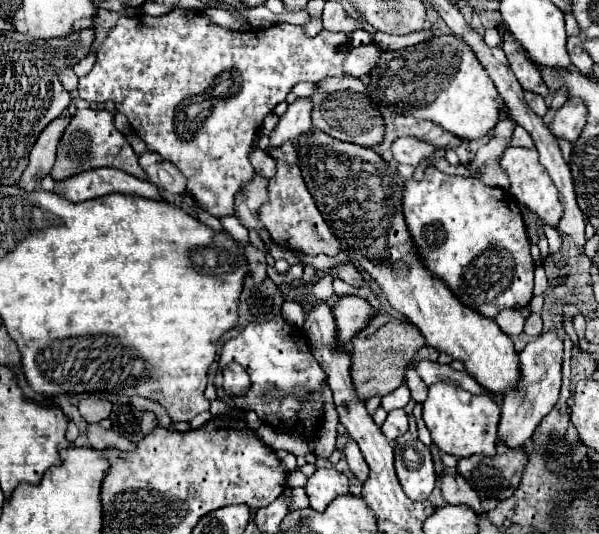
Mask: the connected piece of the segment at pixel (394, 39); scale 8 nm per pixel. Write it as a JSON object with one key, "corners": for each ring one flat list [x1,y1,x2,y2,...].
{"corners":[[432,28,410,32,410,34,404,34,404,36,390,36,390,34,382,34,382,32,376,31,374,44,378,48,382,48,382,50,400,50,400,48,406,48,406,46,414,46,414,44,426,42,430,38,434,38]]}

